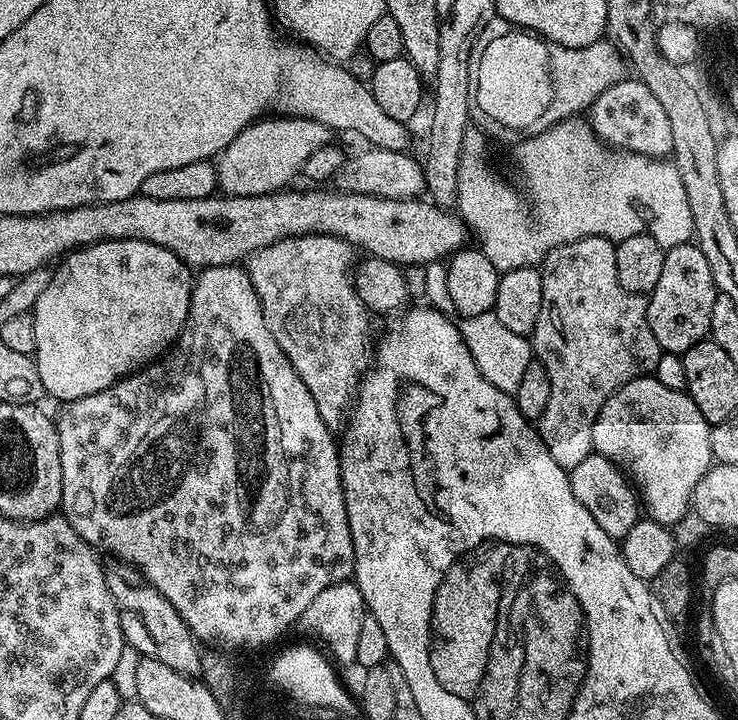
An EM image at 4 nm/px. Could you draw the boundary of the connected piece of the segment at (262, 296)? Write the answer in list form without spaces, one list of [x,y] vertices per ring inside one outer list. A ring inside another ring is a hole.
[[[322,234],[282,238],[258,250],[246,261],[248,277],[258,294],[266,326],[270,326],[270,334],[274,334],[274,342],[282,346],[282,354],[286,354],[290,366],[294,366],[298,378],[302,378],[306,384],[310,398],[314,398],[314,406],[318,406],[322,422],[332,430],[339,429],[345,423],[356,398],[356,389],[374,360],[374,316],[356,292],[354,269],[357,264],[356,248],[340,236]]]

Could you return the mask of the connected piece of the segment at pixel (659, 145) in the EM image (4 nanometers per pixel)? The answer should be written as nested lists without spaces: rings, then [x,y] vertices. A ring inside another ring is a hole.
[[[625,78],[620,83],[610,86],[593,101],[590,112],[591,126],[605,144],[625,152],[642,152],[645,156],[653,158],[671,153],[670,118],[666,118],[662,102],[654,98],[654,94],[639,78]]]

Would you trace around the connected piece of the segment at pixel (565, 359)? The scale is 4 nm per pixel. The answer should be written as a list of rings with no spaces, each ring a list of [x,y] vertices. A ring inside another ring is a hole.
[[[591,236],[590,238],[578,238],[578,242],[566,242],[562,246],[552,248],[543,260],[540,277],[542,278],[542,314],[538,314],[538,326],[534,326],[530,339],[535,359],[544,364],[546,374],[550,374],[550,402],[546,406],[546,414],[542,414],[542,418],[538,421],[538,431],[540,441],[544,443],[546,450],[550,450],[550,458],[554,458],[554,462],[558,462],[558,466],[571,470],[574,466],[578,466],[578,462],[582,462],[582,458],[593,455],[594,422],[604,403],[626,382],[636,379],[637,376],[655,373],[662,350],[658,346],[658,338],[654,338],[654,330],[650,330],[647,299],[639,292],[626,291],[618,282],[616,244],[613,241]]]

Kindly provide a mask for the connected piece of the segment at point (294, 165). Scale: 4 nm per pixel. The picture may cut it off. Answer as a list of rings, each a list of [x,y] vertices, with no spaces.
[[[277,115],[276,120],[260,118],[243,128],[215,157],[216,183],[225,196],[265,196],[287,189],[297,175],[301,175],[306,158],[314,150],[333,143],[333,129],[322,122],[314,122],[301,116]]]

